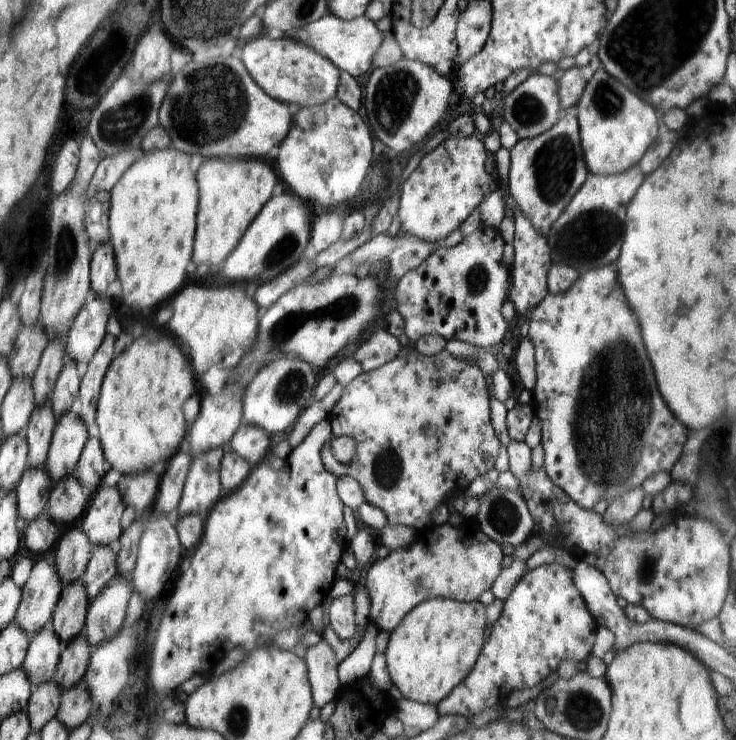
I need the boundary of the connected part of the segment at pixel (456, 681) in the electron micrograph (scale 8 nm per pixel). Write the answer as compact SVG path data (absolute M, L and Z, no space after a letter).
M435 598L412 609L392 631L384 656L401 698L438 705L462 684L479 661L484 644L484 604Z

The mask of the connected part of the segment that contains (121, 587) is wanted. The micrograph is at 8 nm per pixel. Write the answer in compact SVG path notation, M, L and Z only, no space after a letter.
M117 574L110 586L91 601L86 635L93 647L112 642L124 630L134 592L132 583Z

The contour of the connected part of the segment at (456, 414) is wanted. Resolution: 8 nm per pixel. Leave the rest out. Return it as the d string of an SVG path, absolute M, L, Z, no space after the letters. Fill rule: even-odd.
M446 349L435 356L422 355L415 350L406 356L398 355L370 372L362 371L348 386L343 386L340 400L326 419L336 436L356 440L357 455L341 463L333 459L328 451L324 454L324 465L337 477L354 478L362 488L364 500L380 508L390 526L410 526L414 529L426 526L430 512L446 494L464 492L476 476L490 471L500 446L490 422L490 396L482 370L472 360L454 357ZM424 410L434 418L428 432L436 432L438 444L408 444L408 428L420 430L426 424Z

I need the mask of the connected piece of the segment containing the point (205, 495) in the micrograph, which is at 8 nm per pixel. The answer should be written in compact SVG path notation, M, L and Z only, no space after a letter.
M216 448L192 459L178 519L188 516L188 512L206 516L210 506L220 498L222 457L222 448Z

